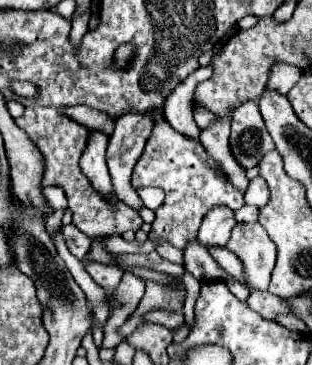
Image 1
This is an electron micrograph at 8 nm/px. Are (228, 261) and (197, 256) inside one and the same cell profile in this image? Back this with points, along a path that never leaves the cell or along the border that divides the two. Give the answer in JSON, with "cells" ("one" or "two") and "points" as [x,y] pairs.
{"cells":"two","points":[[208,249],[209,254],[229,274],[230,279]]}

